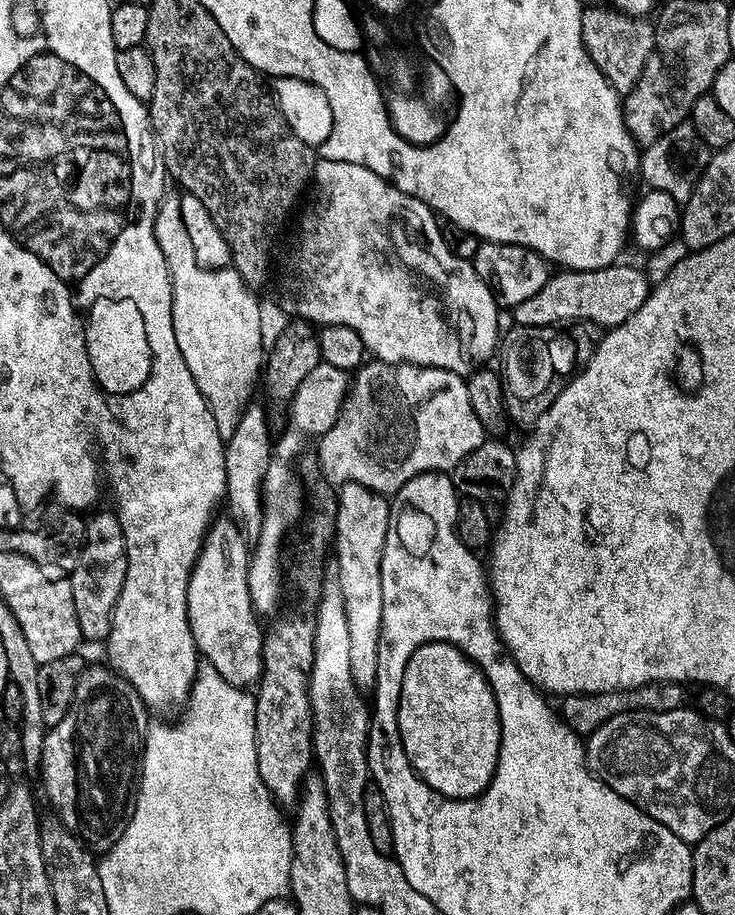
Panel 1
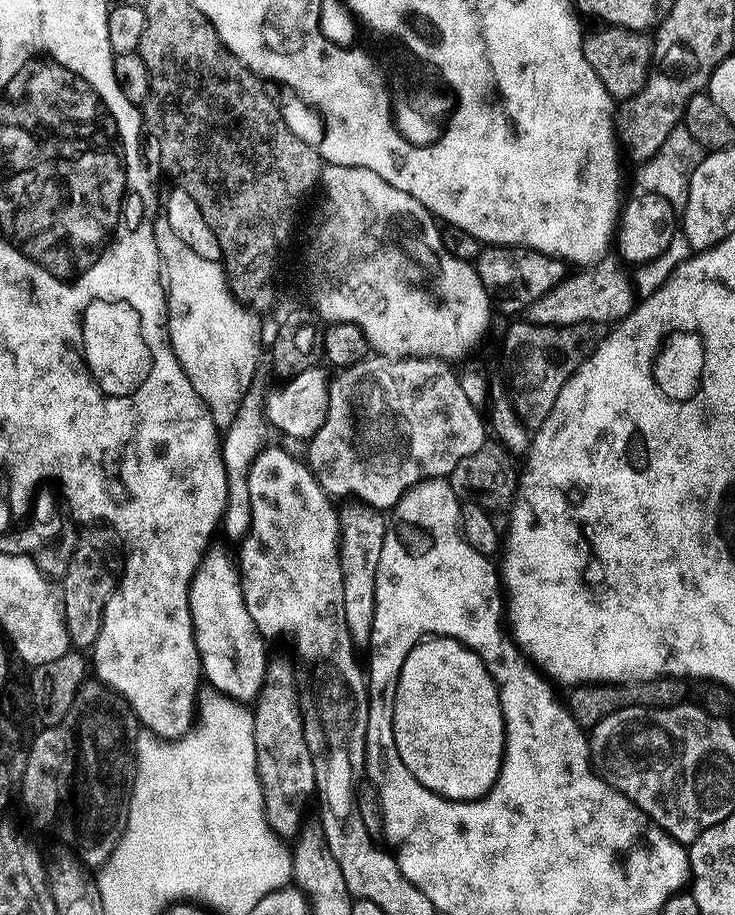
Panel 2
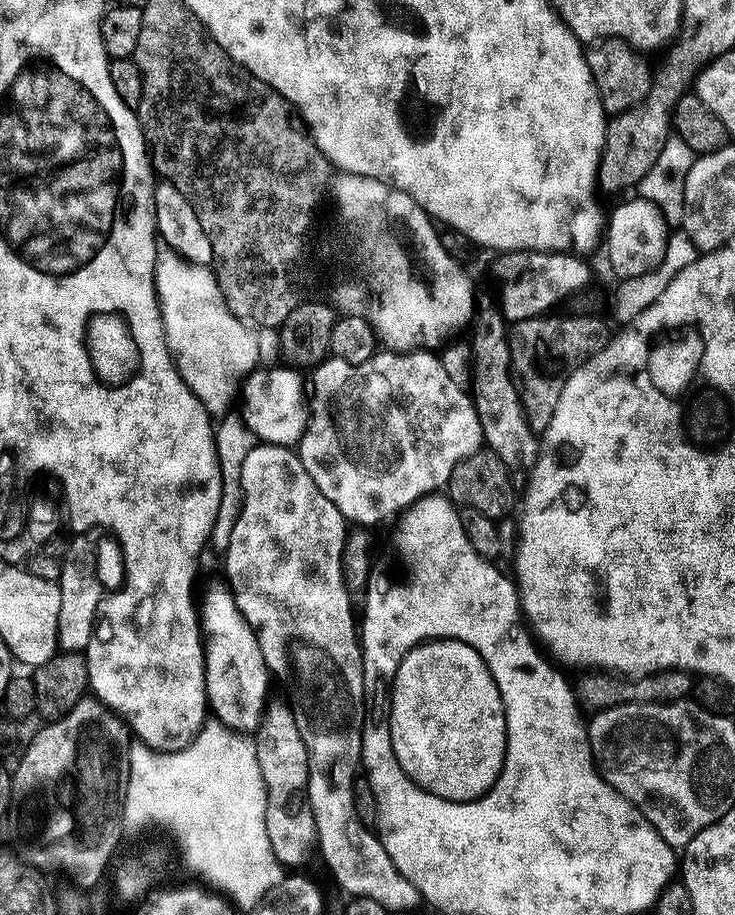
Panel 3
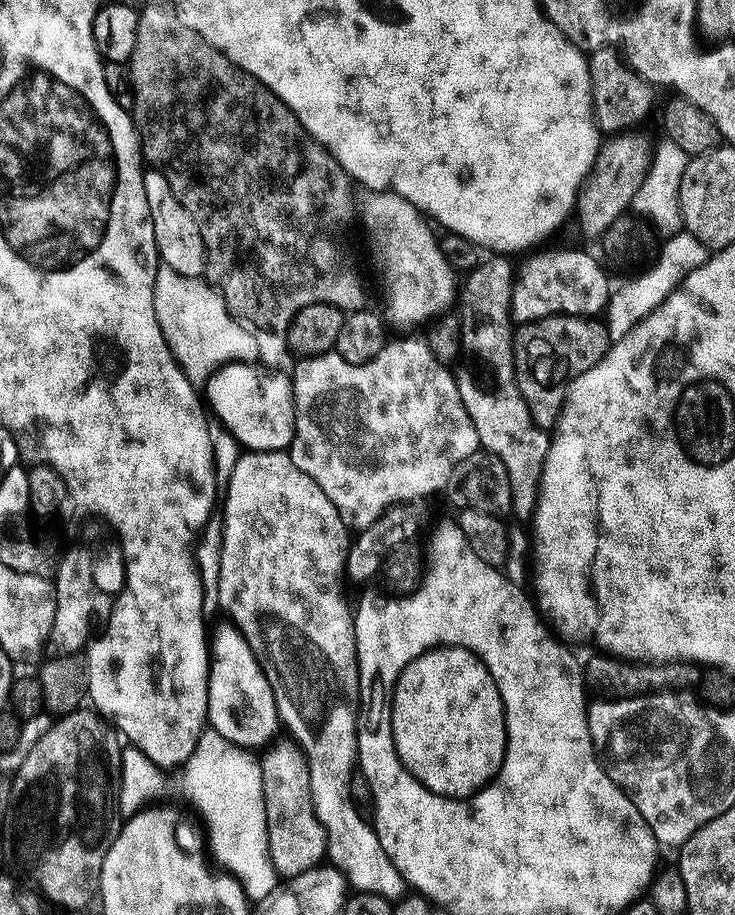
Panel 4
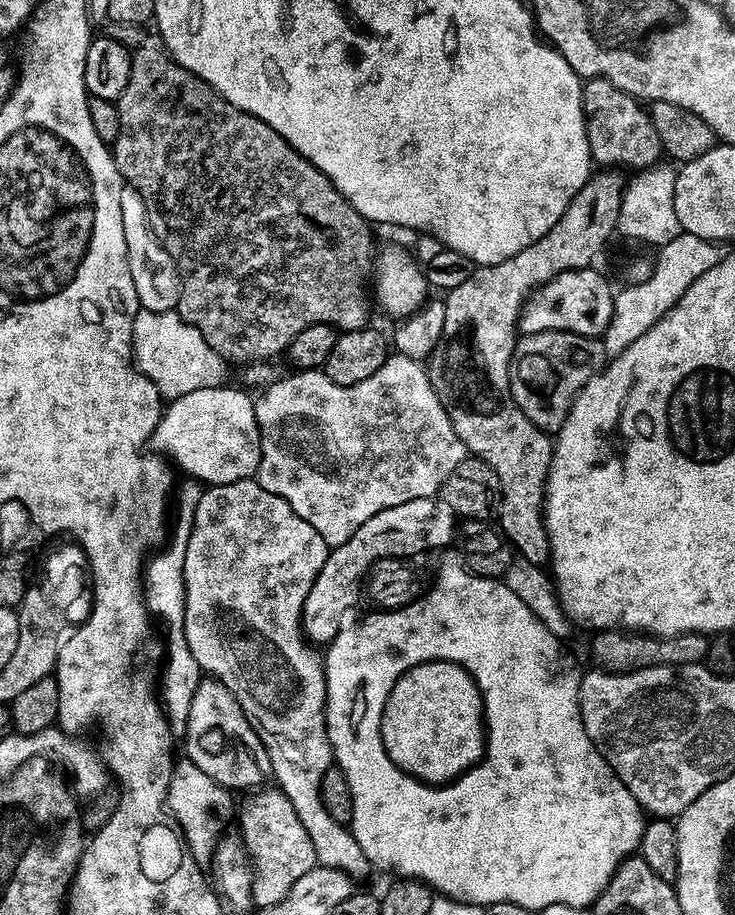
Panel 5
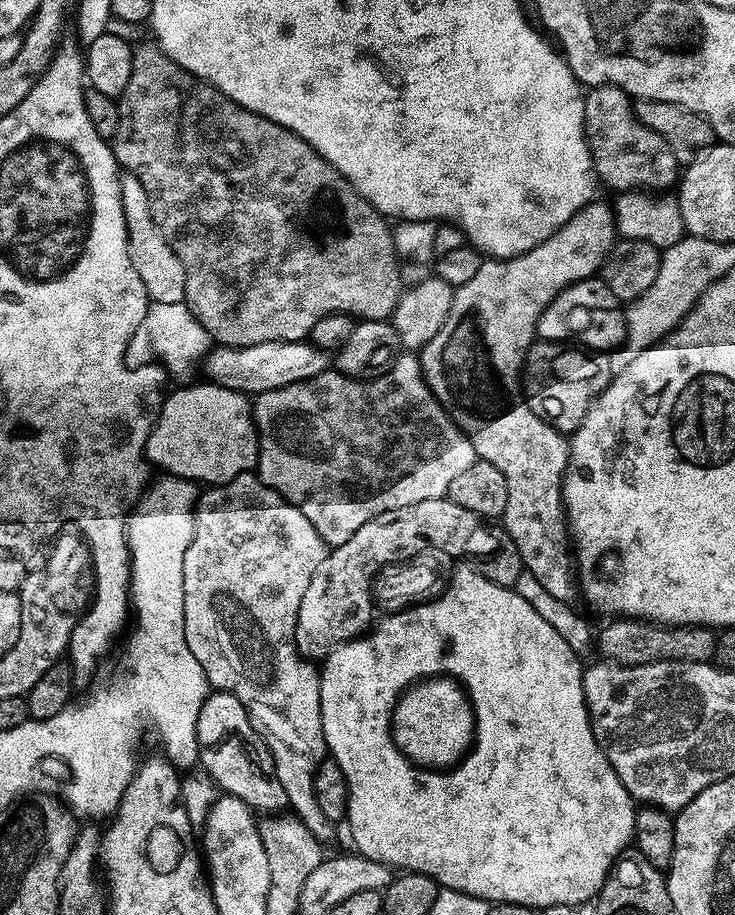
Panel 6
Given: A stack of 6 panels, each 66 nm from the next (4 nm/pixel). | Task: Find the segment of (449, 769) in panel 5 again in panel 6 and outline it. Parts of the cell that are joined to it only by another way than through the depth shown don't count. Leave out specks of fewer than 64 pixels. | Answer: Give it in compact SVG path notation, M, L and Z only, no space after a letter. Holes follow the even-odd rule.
M427 677L406 688L392 712L392 740L419 767L446 770L458 764L475 739L475 716L467 691L451 677Z

